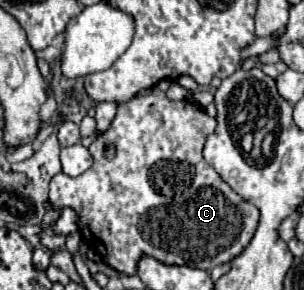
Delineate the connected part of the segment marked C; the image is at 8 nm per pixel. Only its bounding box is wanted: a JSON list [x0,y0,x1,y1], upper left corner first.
[50,88,260,274]

